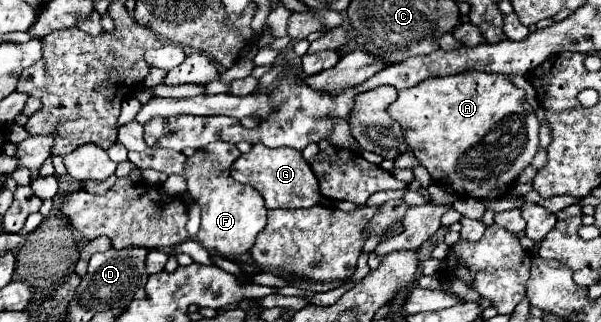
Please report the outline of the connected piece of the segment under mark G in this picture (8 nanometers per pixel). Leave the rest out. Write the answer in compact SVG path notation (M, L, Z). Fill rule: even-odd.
M253 145L249 153L241 155L233 167L231 177L239 183L251 185L255 191L261 193L263 203L267 209L299 209L299 207L313 207L321 197L319 183L311 173L309 163L303 159L301 151L291 147L269 149L265 145Z

